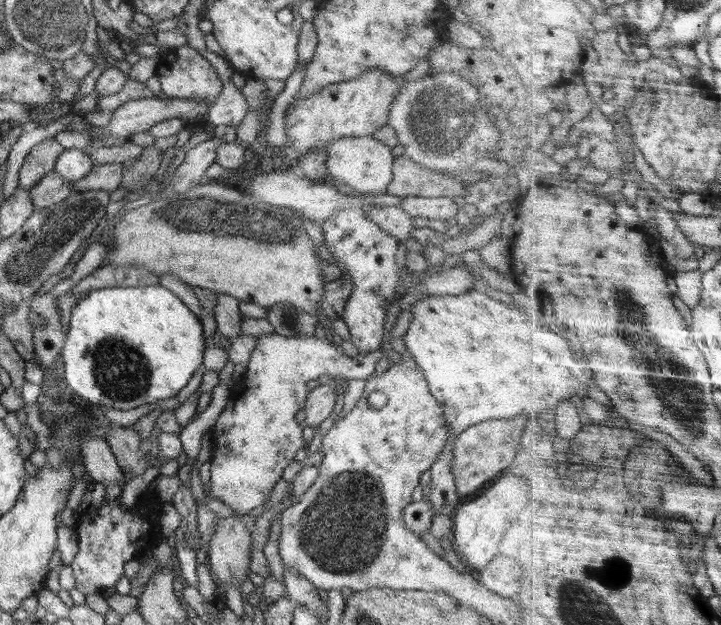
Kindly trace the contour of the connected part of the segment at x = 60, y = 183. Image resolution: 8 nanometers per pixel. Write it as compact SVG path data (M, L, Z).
M54 170L44 174L40 182L30 188L29 197L34 209L42 210L42 208L48 208L50 204L56 204L68 198L72 192L75 192L72 183Z

